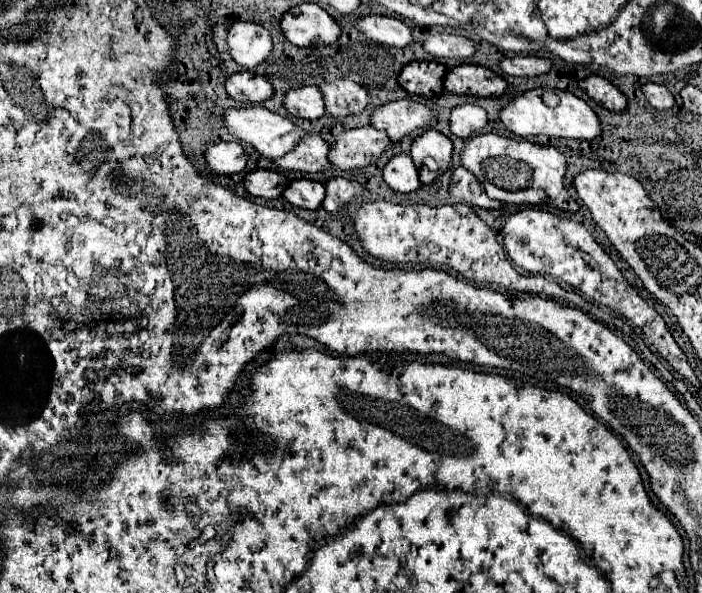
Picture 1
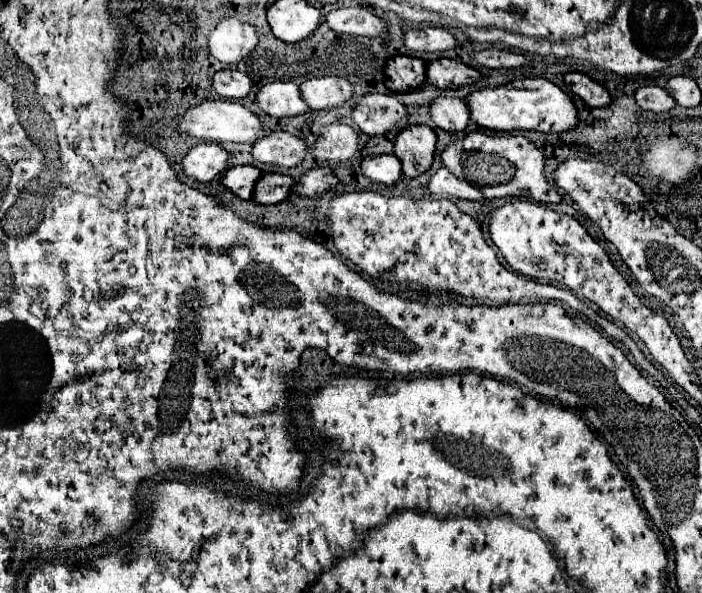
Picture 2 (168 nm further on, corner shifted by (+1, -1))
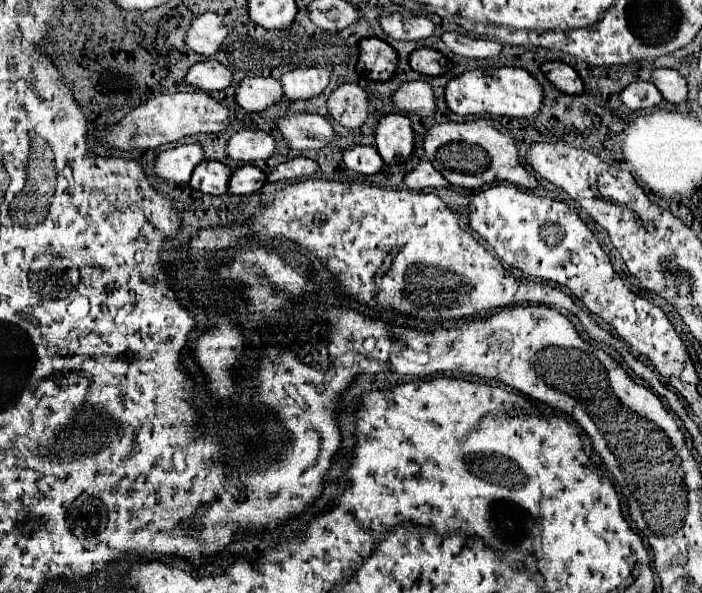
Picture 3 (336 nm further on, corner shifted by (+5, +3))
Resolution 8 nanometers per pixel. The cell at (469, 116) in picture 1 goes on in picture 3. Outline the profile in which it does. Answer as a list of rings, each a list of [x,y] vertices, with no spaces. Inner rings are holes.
[[[422,80],[402,84],[400,90],[394,94],[394,104],[400,110],[408,110],[422,118],[432,118],[438,114],[434,90],[428,82],[422,82]]]

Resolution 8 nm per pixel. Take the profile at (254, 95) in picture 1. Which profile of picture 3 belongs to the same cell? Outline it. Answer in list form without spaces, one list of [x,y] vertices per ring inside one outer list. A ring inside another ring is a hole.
[[[206,60],[206,62],[194,64],[188,70],[186,82],[192,86],[198,86],[204,92],[218,92],[218,90],[226,90],[232,84],[232,74],[220,62]]]

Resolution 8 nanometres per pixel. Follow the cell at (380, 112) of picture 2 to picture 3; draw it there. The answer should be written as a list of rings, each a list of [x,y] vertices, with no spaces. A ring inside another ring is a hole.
[[[358,84],[338,86],[328,98],[328,108],[334,120],[338,120],[344,128],[358,128],[370,116],[368,94]]]

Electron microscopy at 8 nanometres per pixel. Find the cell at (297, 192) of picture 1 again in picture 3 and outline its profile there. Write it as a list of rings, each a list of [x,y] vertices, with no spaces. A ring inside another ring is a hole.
[[[242,166],[234,170],[230,192],[232,194],[252,194],[266,184],[266,174],[256,166]]]

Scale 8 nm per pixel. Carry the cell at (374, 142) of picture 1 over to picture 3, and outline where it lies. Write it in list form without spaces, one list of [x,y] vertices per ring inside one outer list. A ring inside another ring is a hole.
[[[288,112],[278,120],[278,128],[294,150],[318,150],[334,142],[334,126],[320,114]]]

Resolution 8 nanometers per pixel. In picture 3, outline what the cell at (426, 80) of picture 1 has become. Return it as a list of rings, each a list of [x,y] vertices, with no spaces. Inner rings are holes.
[[[366,38],[360,50],[360,68],[368,80],[390,80],[398,72],[398,54],[384,40]]]

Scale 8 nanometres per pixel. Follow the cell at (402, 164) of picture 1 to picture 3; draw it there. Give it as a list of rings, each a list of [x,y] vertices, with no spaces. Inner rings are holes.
[[[354,146],[344,152],[344,164],[360,174],[376,174],[382,170],[384,160],[374,146]]]

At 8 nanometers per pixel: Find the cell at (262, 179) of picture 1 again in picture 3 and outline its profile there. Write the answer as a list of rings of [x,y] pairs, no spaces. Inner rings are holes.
[[[204,160],[192,174],[190,186],[194,190],[200,190],[204,194],[220,196],[228,192],[228,182],[232,178],[232,168],[222,162],[210,162]]]

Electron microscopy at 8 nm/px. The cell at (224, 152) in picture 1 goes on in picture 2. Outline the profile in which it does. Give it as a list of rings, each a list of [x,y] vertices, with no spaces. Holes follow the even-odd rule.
[[[214,142],[196,144],[182,160],[182,172],[202,184],[214,180],[226,170],[228,154]]]

